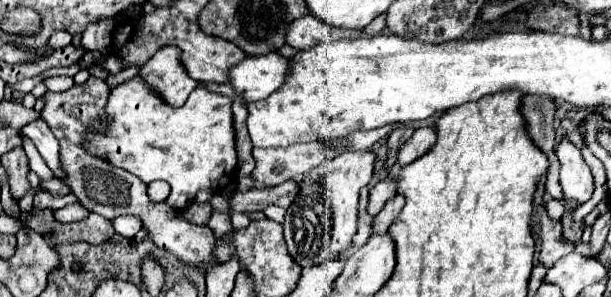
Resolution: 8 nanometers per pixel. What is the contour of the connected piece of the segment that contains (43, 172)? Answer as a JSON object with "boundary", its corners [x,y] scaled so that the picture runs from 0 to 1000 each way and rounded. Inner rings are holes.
{"boundary":[[[34,441],[33,455],[38,465],[36,495],[46,532],[49,569],[64,593],[67,609],[88,599],[87,582],[80,572],[80,562],[77,562],[72,539],[67,532],[56,481]]]}

